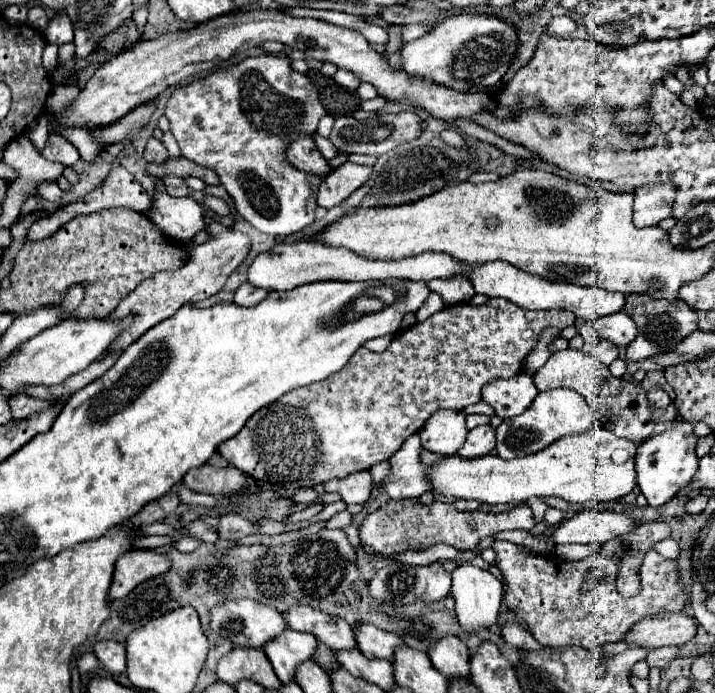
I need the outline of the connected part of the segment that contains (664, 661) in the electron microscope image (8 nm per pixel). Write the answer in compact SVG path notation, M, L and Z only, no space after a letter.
M662 647L662 649L652 649L646 657L646 663L650 667L668 667L672 659L680 657L680 647Z

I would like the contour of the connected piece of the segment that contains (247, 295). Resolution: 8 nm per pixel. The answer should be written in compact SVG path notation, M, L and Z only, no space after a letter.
M248 281L242 283L238 289L236 289L236 295L234 295L234 303L240 305L240 307L254 307L258 305L270 291L268 289L258 289L254 285L250 285Z

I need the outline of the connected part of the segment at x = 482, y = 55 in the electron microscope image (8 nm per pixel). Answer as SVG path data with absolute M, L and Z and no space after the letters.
M454 15L420 39L408 43L402 41L398 53L402 71L410 77L420 77L434 85L446 85L468 93L496 85L510 67L510 59L516 49L518 37L510 23L490 15Z

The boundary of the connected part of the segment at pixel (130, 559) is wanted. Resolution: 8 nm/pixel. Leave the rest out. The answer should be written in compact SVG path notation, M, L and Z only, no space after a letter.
M132 549L118 557L114 565L114 577L110 585L110 599L126 597L138 583L166 573L170 569L170 561L164 553Z

